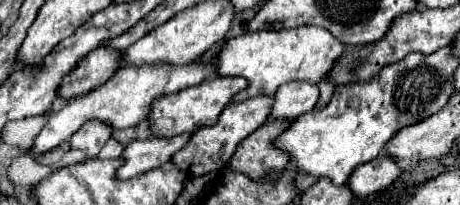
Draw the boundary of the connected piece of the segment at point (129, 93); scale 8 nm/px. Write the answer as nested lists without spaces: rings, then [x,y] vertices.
[[[193,62],[187,66],[127,66],[127,68],[119,70],[107,84],[91,90],[83,98],[71,100],[59,112],[53,112],[49,122],[43,126],[41,134],[33,140],[33,154],[45,154],[45,152],[57,148],[59,144],[67,142],[91,118],[109,122],[113,128],[137,126],[137,122],[147,118],[147,110],[151,110],[151,102],[155,98],[175,94],[189,86],[197,86],[211,74],[215,74],[213,62],[207,62],[207,64]]]

